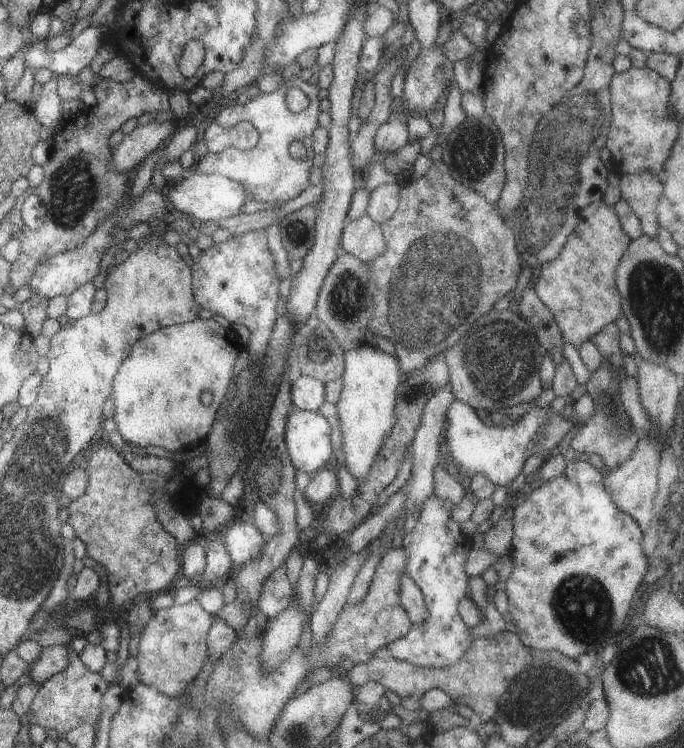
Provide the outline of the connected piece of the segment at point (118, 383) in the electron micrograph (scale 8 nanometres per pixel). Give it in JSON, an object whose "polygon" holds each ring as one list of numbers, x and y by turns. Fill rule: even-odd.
{"polygon":[[193,320,187,324,175,324,161,328,141,340,137,340,127,358,121,362,115,378,113,378,113,390,111,390,111,400,115,404,115,414,113,422,121,438,125,440,127,446,135,444,141,448,149,446,161,446,169,452,175,450,185,450,189,446,201,444,213,426,215,420,215,410,219,402,223,400,225,390,233,384,233,364,243,350,241,340,233,332,231,326,223,324,221,320],[209,392,211,400,209,404,201,404,201,394]]}

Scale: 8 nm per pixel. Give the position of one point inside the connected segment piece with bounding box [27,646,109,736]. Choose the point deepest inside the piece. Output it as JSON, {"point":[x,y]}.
{"point":[71,698]}

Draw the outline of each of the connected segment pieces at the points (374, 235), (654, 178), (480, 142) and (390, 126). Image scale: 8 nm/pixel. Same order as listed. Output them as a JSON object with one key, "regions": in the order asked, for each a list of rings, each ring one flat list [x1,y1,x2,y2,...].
{"regions":[[[365,214,353,222,345,222,339,250,343,254,359,258,365,264,381,256,385,252,385,238,381,232,381,224,373,222]],[[649,172,621,174,619,190,621,190,621,200,625,200,633,210,633,214,637,216,643,236,653,238,661,228,655,214,655,208,663,194,661,176]],[[483,114,477,118,465,118,459,126,455,126,447,140,443,142,443,154,441,162,449,168,449,174,455,182,471,188,473,192,481,194,489,204,495,204,501,196,503,184,505,184,505,172,503,172,503,160,505,160,505,148,501,142,501,134,495,128,489,114]],[[403,112,389,114,387,122,381,124,373,136,373,148,375,152,383,154,395,154,407,144,407,124,403,118]]]}

